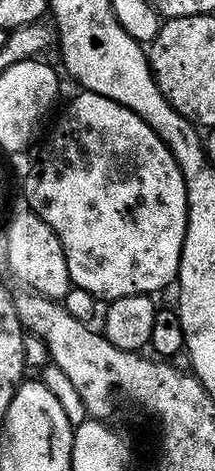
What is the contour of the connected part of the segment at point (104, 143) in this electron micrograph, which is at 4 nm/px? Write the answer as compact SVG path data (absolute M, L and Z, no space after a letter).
M79 92L79 97L74 97L62 109L62 114L54 121L50 134L37 146L38 154L22 181L22 193L26 196L29 212L40 218L51 229L62 245L62 251L66 256L68 275L71 286L75 290L83 289L94 297L99 297L102 303L119 301L125 297L145 297L158 295L161 289L166 289L175 284L182 258L182 248L186 238L186 180L182 176L182 170L173 154L167 149L166 143L159 134L142 117L127 109L125 105L117 105L110 99L104 99L95 93Z

